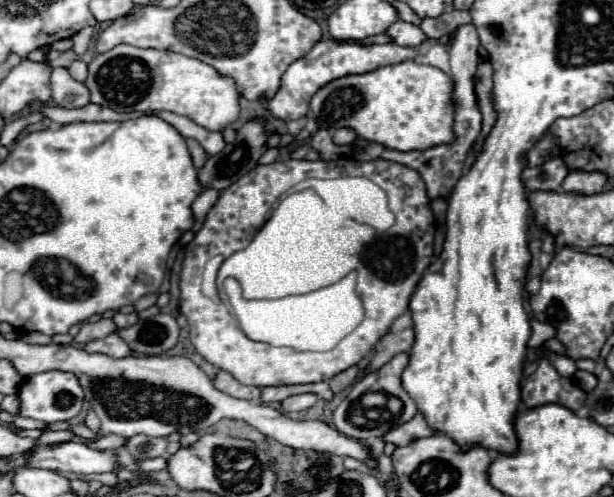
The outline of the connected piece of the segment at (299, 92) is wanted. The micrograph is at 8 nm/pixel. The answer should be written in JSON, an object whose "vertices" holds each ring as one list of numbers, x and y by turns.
{"vertices":[[425,39,421,45,417,47,401,47,397,43,387,43,387,45,357,45,357,43,337,43,337,41,319,41,317,45,313,45,313,49,299,61,291,63,289,69,283,73,281,79,281,89,277,91,277,95,269,101,269,111,283,121,293,121,293,119,301,119,307,115,309,111,309,101,311,97,329,81,335,81,339,77,351,75,351,73,367,73,391,63,401,63,407,59,415,59,415,57,423,57,427,55,427,51,437,45,437,39]]}

